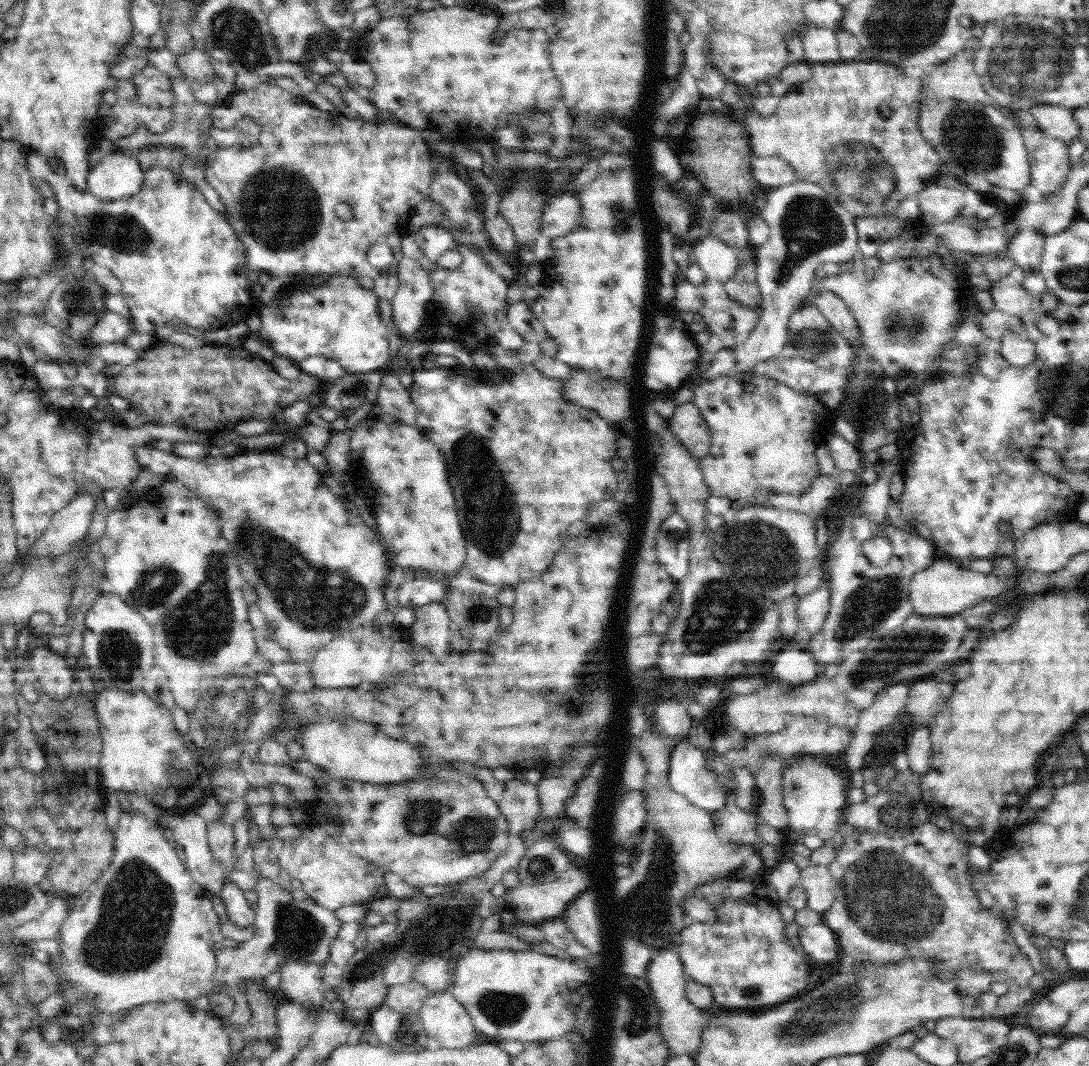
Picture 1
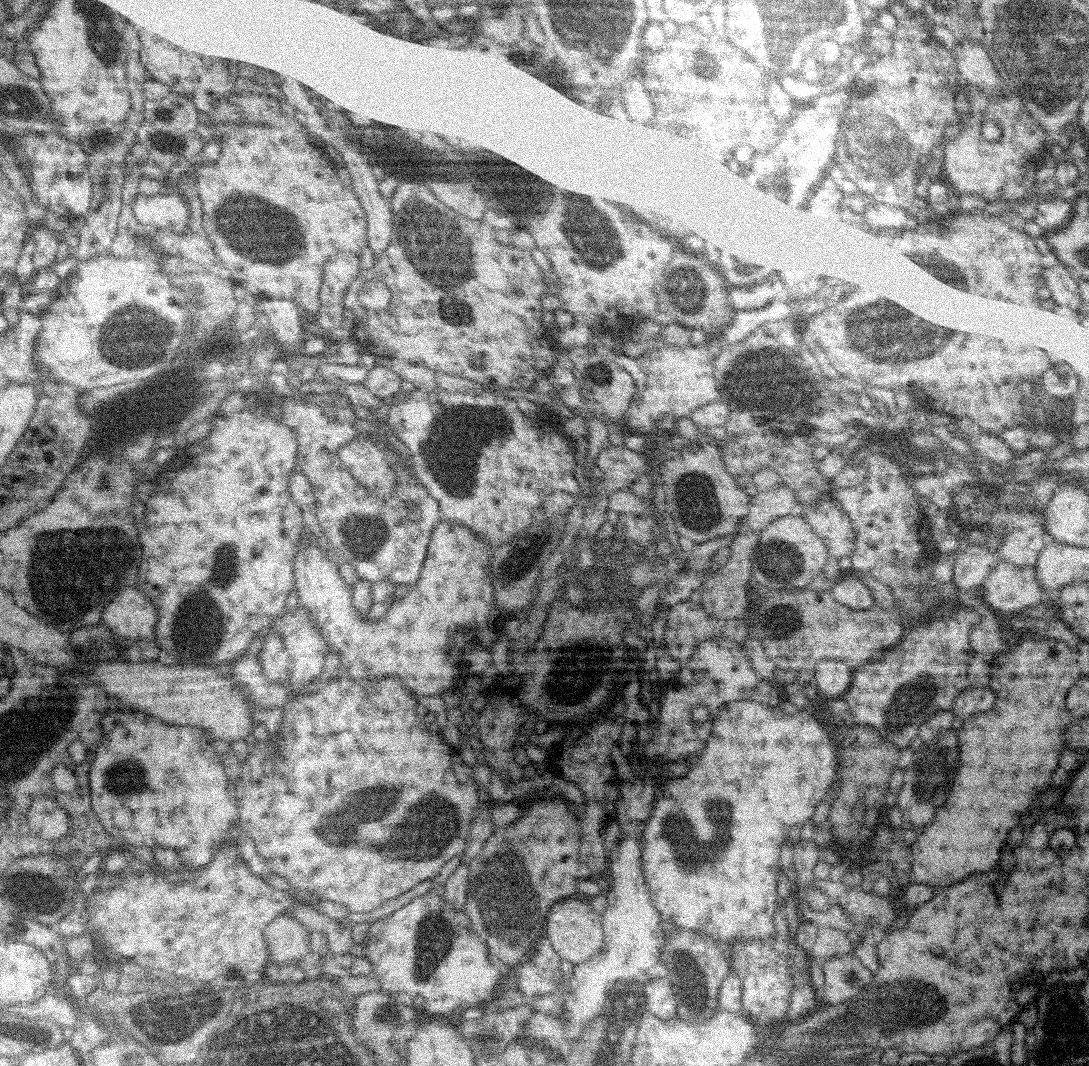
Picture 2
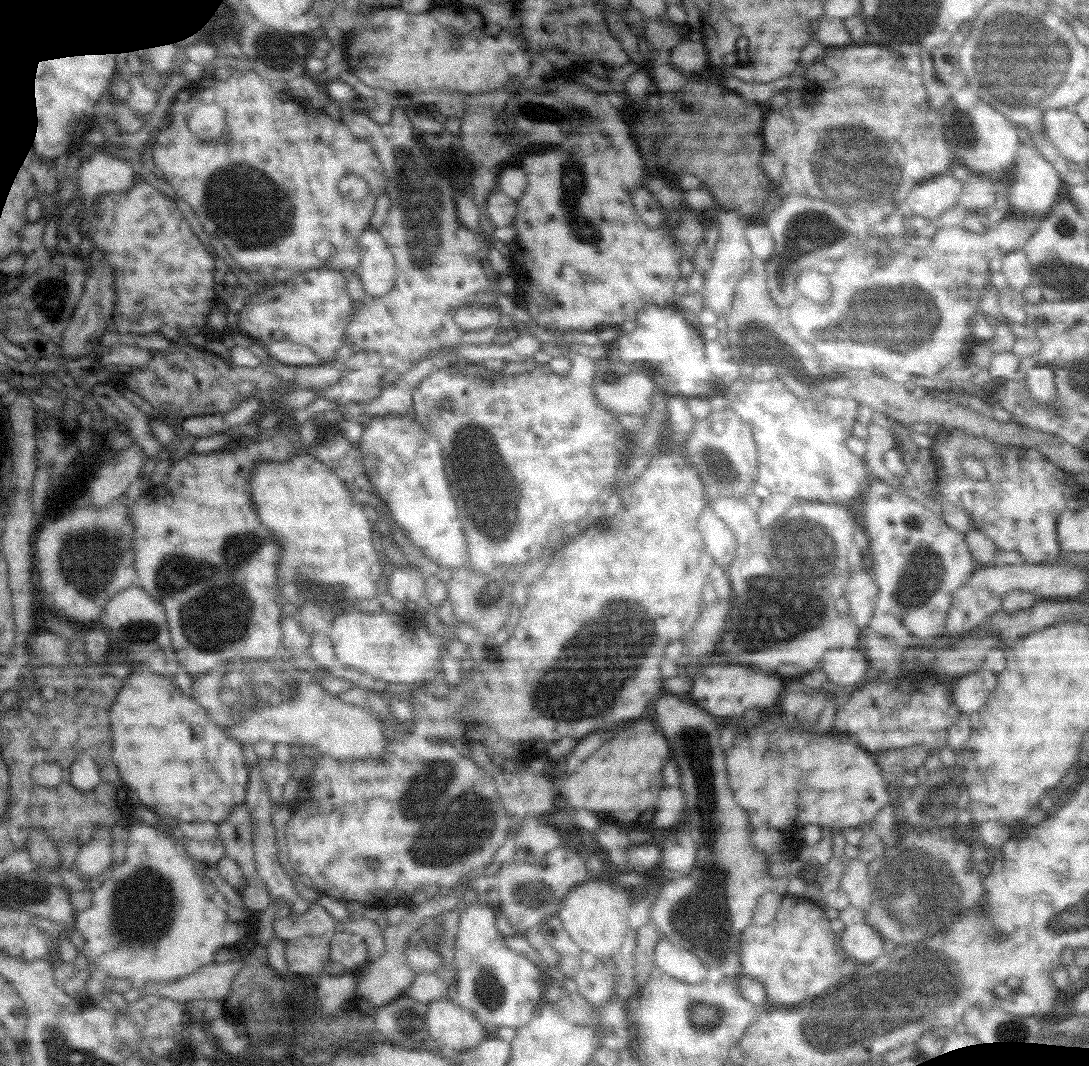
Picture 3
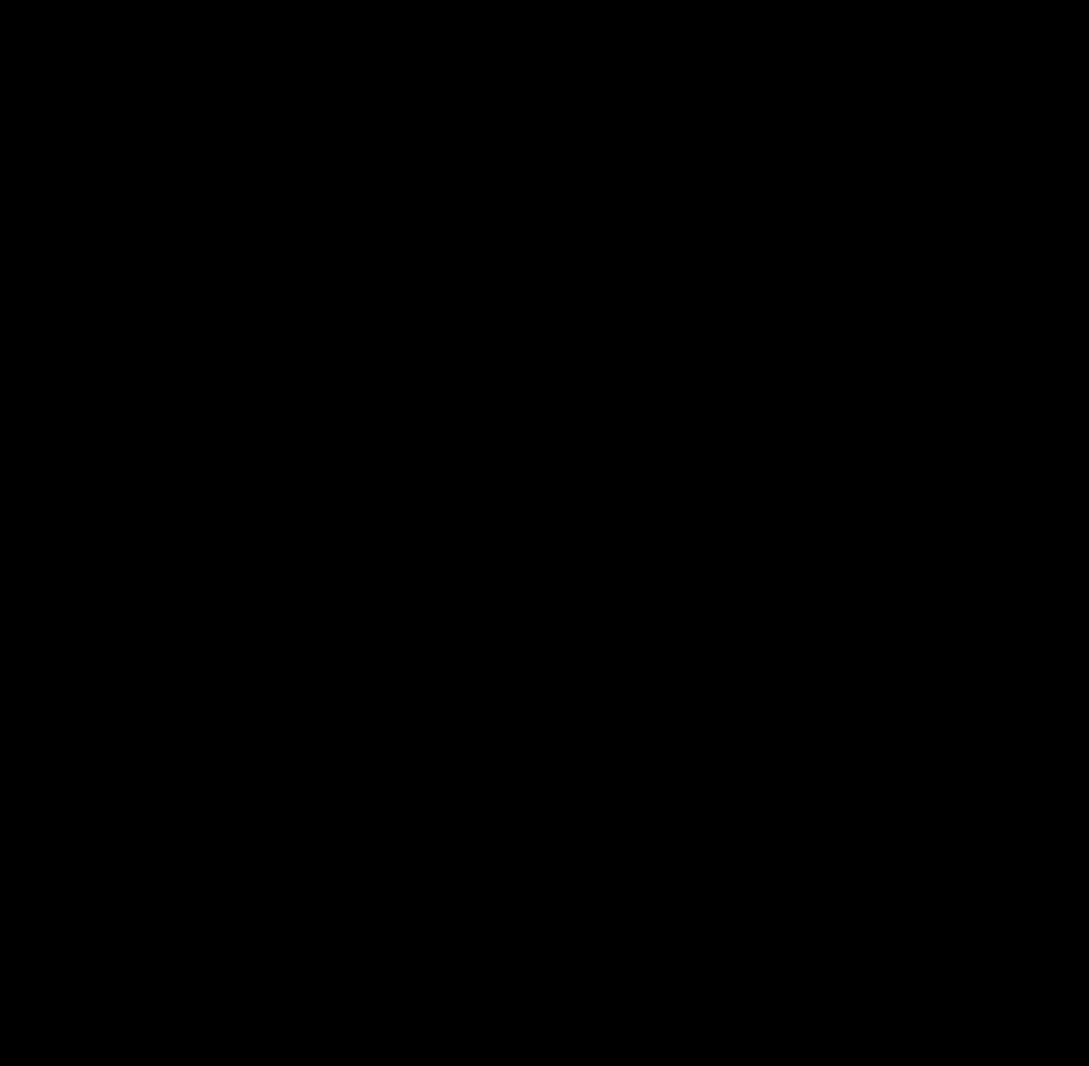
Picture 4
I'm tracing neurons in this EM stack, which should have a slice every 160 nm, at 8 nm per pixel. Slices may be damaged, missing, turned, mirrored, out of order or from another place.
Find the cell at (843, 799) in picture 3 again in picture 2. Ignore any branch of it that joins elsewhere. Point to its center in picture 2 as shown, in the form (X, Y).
(712, 856)

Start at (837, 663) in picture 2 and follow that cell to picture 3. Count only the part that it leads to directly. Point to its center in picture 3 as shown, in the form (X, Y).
(844, 666)

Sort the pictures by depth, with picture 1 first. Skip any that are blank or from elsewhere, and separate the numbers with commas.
1, 3, 2

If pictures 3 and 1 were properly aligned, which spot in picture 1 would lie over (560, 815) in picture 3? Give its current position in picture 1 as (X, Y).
(575, 817)

